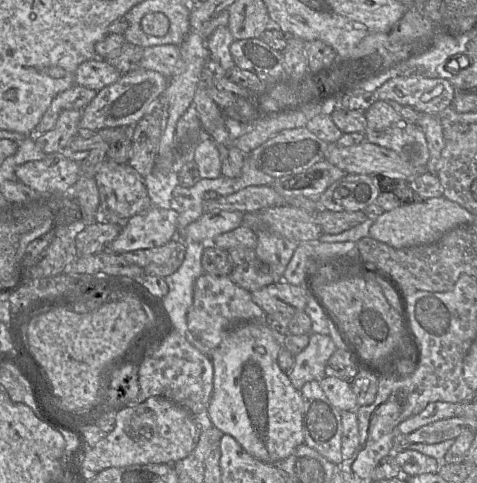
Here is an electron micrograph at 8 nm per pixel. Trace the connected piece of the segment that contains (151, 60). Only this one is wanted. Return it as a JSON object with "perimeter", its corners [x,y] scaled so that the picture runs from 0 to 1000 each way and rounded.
{"perimeter":[[[329,93],[302,99],[294,139],[329,147],[354,164],[373,149],[377,126],[373,95]]]}

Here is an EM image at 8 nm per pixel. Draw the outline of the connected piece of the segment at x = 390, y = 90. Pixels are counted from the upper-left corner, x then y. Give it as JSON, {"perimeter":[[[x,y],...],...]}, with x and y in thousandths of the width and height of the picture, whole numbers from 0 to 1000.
{"perimeter":[[[845,159],[816,164],[786,186],[790,205],[828,209],[897,236],[922,236],[945,217],[958,186],[929,161]]]}

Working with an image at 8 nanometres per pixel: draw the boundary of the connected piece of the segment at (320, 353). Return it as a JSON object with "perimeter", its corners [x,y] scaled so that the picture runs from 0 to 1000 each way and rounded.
{"perimeter":[[[654,687],[644,718],[616,739],[614,762],[604,774],[612,797],[629,810],[644,791],[671,791],[683,778],[683,752],[704,723],[692,694]]]}

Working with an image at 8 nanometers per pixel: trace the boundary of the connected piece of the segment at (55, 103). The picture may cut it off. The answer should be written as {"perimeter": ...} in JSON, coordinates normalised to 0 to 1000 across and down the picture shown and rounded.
{"perimeter":[[[157,174],[117,197],[78,259],[71,282],[109,267],[130,230],[176,228],[201,201],[203,190],[201,186]]]}

